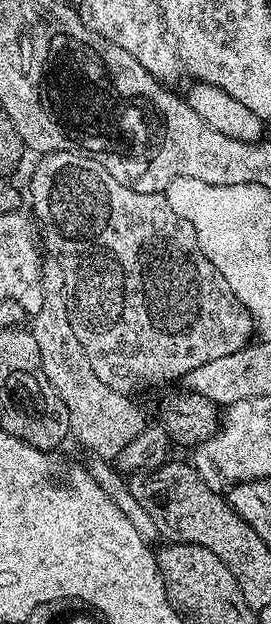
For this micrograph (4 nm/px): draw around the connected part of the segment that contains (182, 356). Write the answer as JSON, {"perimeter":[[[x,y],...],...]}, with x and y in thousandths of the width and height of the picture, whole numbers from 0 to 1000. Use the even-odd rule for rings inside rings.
{"perimeter":[[[173,244],[148,252],[151,256],[122,269],[122,284],[107,288],[107,308],[100,301],[100,321],[122,325],[114,335],[148,370],[159,373],[159,397],[232,433],[232,452],[247,471],[247,497],[262,529],[277,529],[277,542],[292,542],[306,561],[321,561],[321,574],[336,574],[336,587],[376,612],[395,612],[410,625],[494,631],[517,622],[565,622],[576,615],[624,615],[635,609],[664,611],[720,587],[749,587],[749,580],[779,580],[790,574],[827,574],[834,567],[867,567],[897,561],[941,538],[934,506],[867,478],[852,458],[823,452],[823,439],[779,426],[779,420],[742,405],[742,396],[727,386],[727,375],[712,370],[705,356],[661,349],[646,337],[616,324],[616,317],[590,308],[572,311],[513,311],[454,292],[410,285],[395,272],[351,253],[314,250],[303,244]]]}

